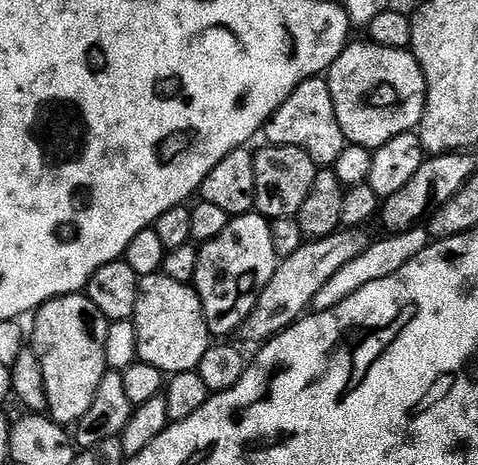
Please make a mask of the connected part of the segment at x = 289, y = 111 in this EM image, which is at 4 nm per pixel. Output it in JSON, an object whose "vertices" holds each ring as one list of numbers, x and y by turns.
{"vertices":[[325,79,306,80,288,99,272,114,264,129,267,145,296,146,304,150,319,166,332,166,336,158,345,150,348,143,336,122,336,106,332,106,332,94]]}

